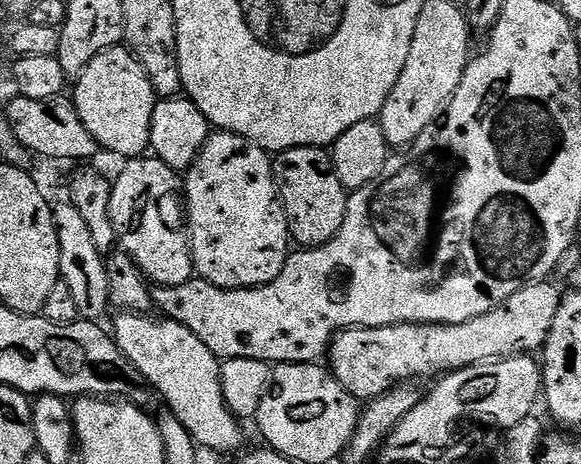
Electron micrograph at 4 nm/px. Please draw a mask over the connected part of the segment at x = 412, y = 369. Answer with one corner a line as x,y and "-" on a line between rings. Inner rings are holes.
550,279
533,281
503,305
488,311
488,315
468,319
468,323
344,329
330,342
328,368
354,398
365,403
397,385
417,382
417,377
437,378
504,357
537,354
546,348
548,331
552,331
552,322
562,302
563,290
552,282

